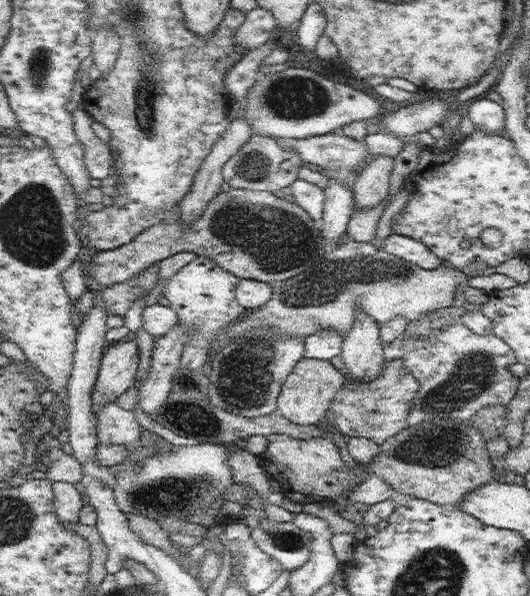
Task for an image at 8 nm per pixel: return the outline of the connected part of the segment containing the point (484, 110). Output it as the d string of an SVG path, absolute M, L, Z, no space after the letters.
M487 97L475 101L468 108L468 115L475 124L475 128L497 136L497 131L504 129L505 111L502 105Z

